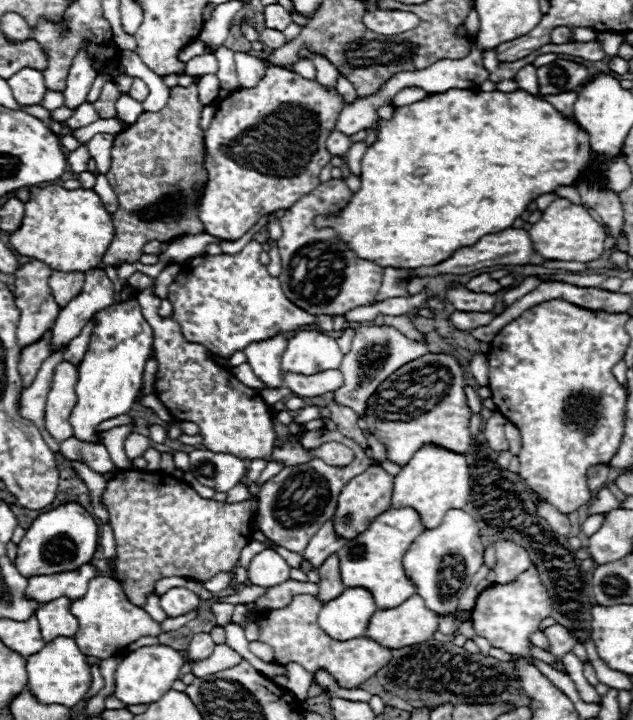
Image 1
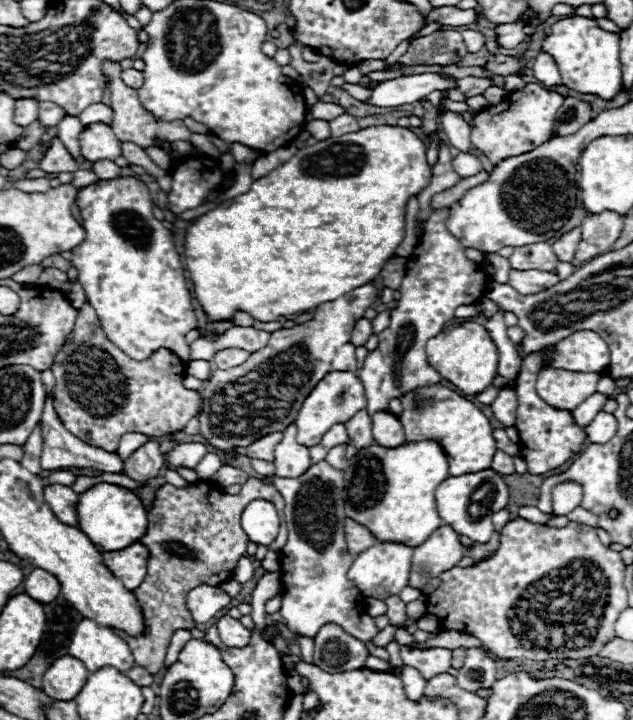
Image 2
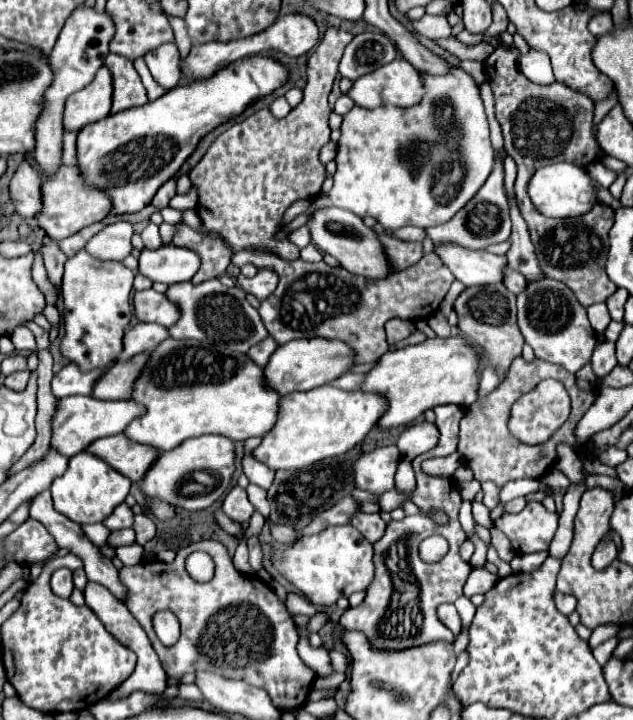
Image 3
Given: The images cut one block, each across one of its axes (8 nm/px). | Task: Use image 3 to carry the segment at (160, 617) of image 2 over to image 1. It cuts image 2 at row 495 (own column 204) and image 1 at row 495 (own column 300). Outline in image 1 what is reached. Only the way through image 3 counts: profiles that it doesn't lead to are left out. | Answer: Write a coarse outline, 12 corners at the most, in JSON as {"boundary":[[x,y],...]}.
{"boundary":[[162,470],[118,472],[102,504],[114,576],[144,606],[164,576],[210,580],[252,540]]}

